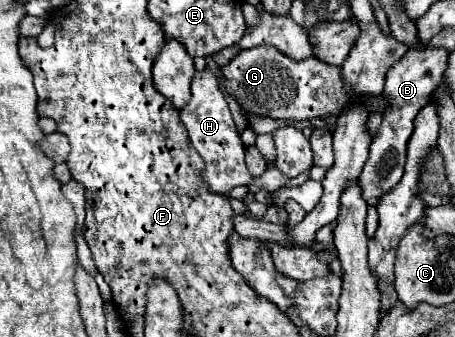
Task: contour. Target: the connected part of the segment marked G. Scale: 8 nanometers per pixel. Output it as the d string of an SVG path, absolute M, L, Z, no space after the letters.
M275 47L245 49L221 71L225 75L225 91L239 101L245 113L273 119L313 119L331 113L339 115L349 103L341 79L341 67L327 65L315 57L297 63Z

